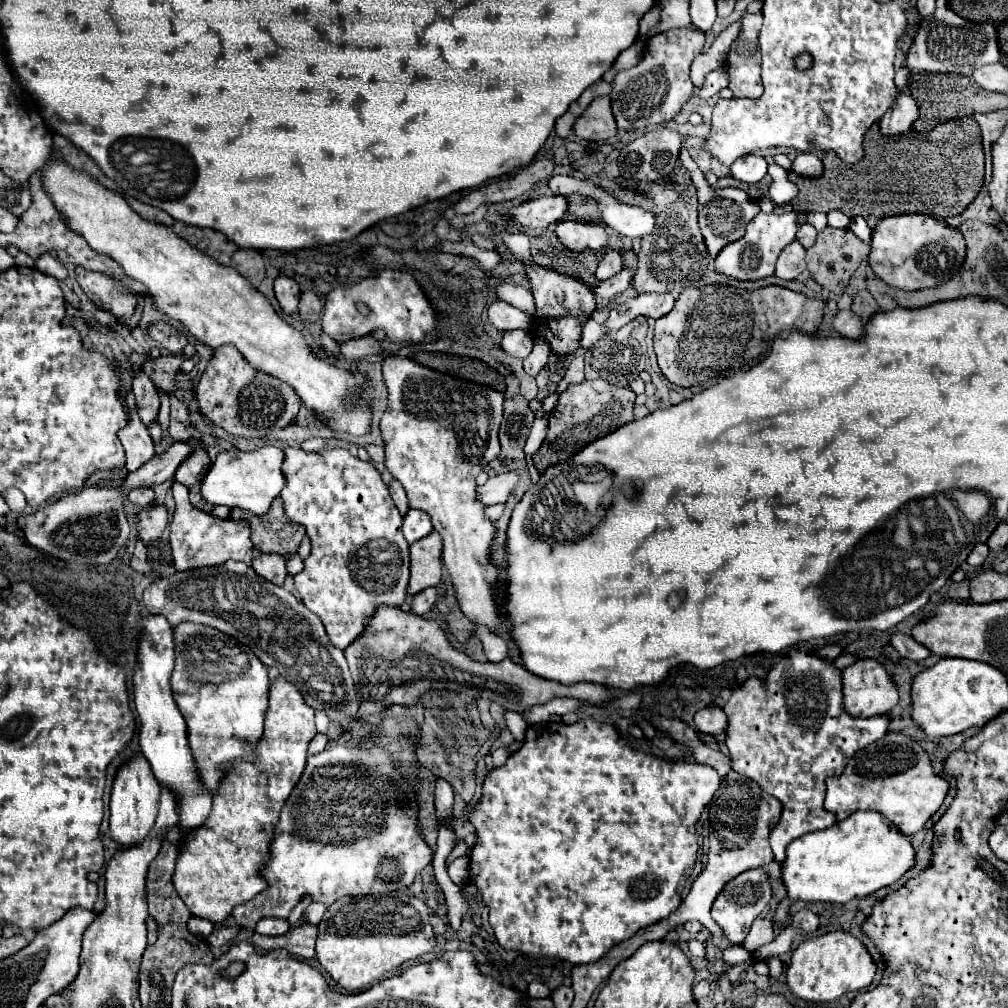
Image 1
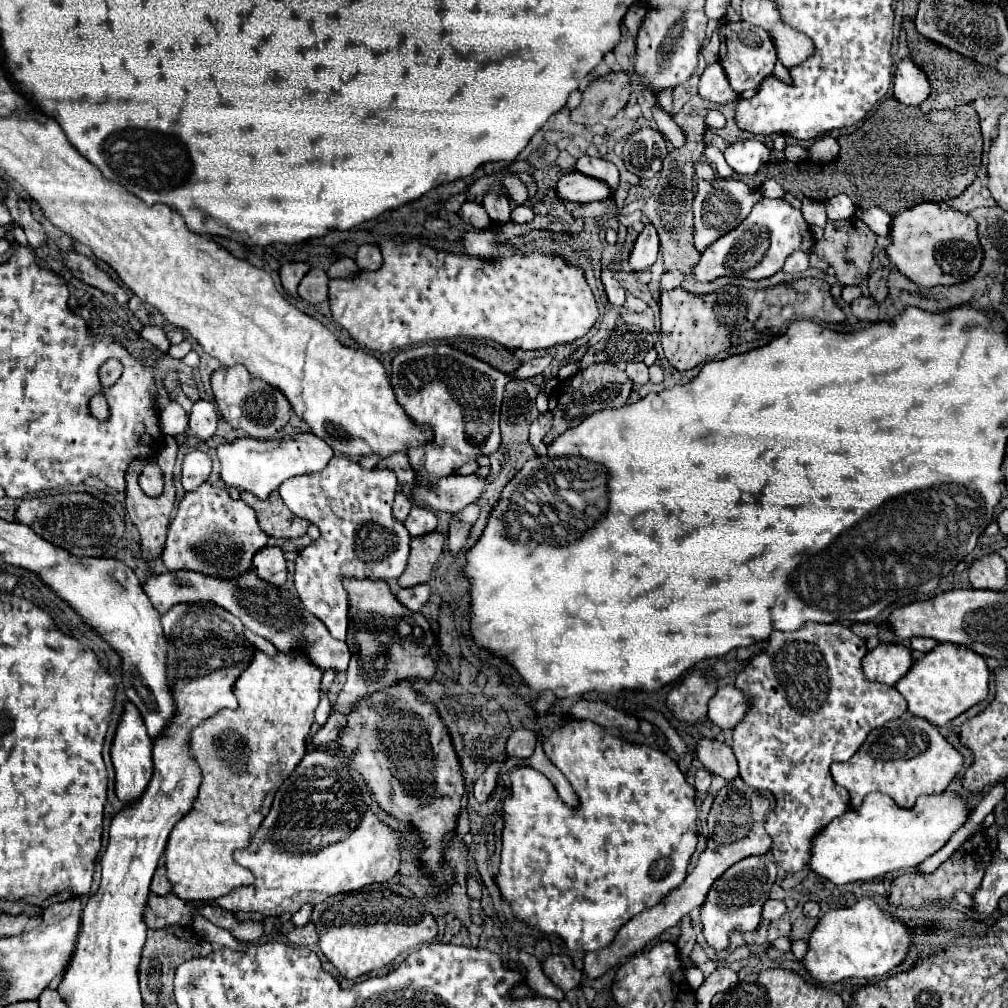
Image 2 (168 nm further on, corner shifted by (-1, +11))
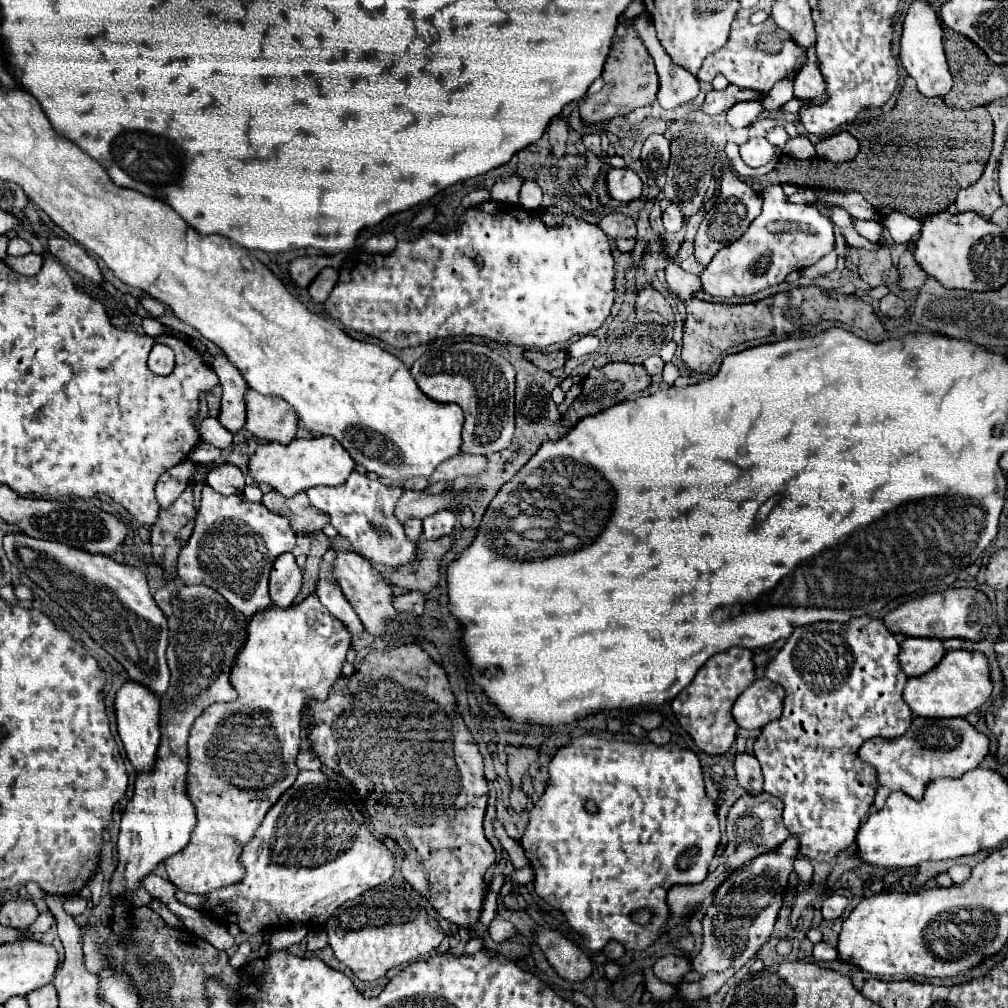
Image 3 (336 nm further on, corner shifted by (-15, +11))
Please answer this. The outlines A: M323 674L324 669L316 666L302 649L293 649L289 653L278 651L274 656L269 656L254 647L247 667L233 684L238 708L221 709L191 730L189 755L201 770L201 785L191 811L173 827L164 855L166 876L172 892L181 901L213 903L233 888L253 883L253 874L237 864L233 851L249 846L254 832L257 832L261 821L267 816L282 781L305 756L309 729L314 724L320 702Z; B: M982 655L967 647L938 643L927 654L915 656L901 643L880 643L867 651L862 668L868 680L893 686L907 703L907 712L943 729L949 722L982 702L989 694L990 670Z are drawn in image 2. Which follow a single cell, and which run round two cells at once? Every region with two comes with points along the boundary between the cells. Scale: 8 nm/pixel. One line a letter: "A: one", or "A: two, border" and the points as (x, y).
A: one
B: two, border (916, 657), (906, 673), (893, 686)

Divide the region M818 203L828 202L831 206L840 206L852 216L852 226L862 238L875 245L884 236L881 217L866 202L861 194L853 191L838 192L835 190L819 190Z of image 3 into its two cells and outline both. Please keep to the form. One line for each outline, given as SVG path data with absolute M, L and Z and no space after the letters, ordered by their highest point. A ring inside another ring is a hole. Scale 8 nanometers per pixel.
M819 190L816 193L818 195L818 203L828 202L831 206L840 206L852 217L859 218L860 220L881 220L881 217L875 213L873 206L869 202L866 202L863 196L857 192Z
M852 217L852 226L854 226L855 231L857 231L862 238L865 238L867 241L872 241L874 245L878 239L884 236L884 226L881 220L865 221Z

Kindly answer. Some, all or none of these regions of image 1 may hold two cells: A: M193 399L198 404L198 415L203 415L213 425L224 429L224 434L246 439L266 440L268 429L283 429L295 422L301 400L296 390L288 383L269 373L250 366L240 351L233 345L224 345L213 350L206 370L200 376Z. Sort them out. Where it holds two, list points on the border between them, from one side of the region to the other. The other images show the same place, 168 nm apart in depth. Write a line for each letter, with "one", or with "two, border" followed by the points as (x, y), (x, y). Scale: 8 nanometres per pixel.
A: one

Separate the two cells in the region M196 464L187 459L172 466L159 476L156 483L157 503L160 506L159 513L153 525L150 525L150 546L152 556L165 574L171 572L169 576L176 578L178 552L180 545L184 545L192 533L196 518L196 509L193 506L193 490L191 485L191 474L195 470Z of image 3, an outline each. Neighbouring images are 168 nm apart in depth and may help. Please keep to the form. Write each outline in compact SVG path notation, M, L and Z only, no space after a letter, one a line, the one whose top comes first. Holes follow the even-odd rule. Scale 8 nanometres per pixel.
M185 459L159 476L155 492L160 508L171 506L171 503L184 492L191 482L191 474L195 467L196 464L193 461Z
M191 482L167 508L160 508L155 523L150 525L152 556L165 574L176 578L178 552L192 533L196 518Z

